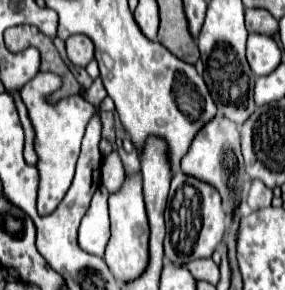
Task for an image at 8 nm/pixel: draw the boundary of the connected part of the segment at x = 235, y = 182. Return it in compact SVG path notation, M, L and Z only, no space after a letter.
M216 114L216 118L212 118L208 122L208 126L202 126L202 130L198 130L198 134L194 136L194 142L190 144L188 154L182 156L182 172L212 184L220 192L224 210L230 216L232 210L242 200L244 176L246 176L242 152L240 152L240 130L238 130L238 126L234 122L222 118L220 114Z

